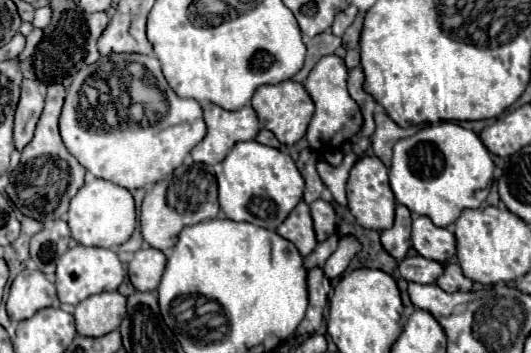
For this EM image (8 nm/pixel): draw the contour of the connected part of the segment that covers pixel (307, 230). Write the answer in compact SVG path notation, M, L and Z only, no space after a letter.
M301 201L291 211L289 219L285 219L285 223L281 223L281 227L277 227L277 233L283 239L291 241L303 257L307 257L317 247L317 239L313 233L313 221L311 221L309 207L305 201Z

